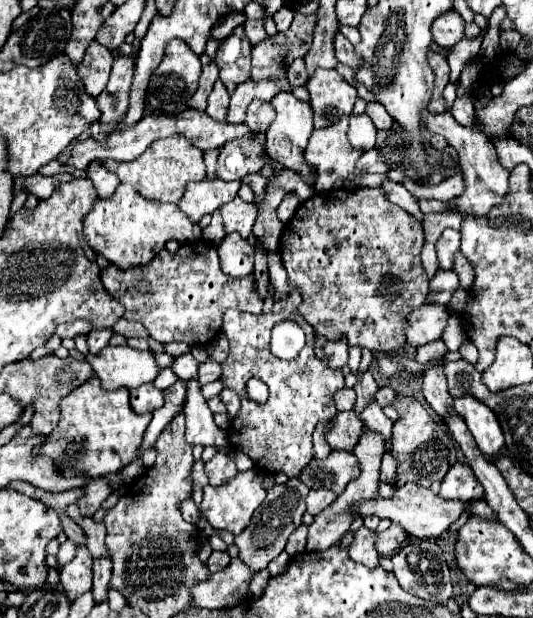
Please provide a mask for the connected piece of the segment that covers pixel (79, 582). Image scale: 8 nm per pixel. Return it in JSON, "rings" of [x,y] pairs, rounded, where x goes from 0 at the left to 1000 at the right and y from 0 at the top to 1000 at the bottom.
{"rings":[[[143,880],[139,906],[113,922],[113,945],[131,971],[173,951],[173,896],[161,880]]]}

